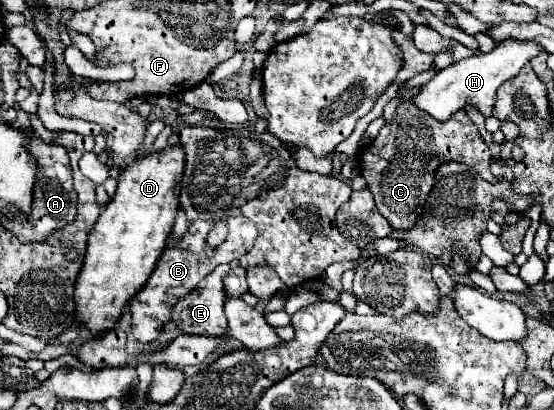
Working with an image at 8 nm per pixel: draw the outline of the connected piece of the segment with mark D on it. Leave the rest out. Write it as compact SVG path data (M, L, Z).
M174 144L172 148L166 148L162 152L152 152L144 156L136 156L120 174L118 188L114 198L106 204L106 210L96 220L90 236L88 236L88 252L84 258L84 266L76 280L74 300L76 300L76 314L78 320L84 322L94 334L102 334L110 330L116 320L120 318L122 310L126 308L130 296L146 284L150 272L154 270L154 264L158 262L158 256L162 254L166 240L172 232L174 220L178 216L178 196L180 196L180 182L182 172L186 164L186 152L180 144Z

